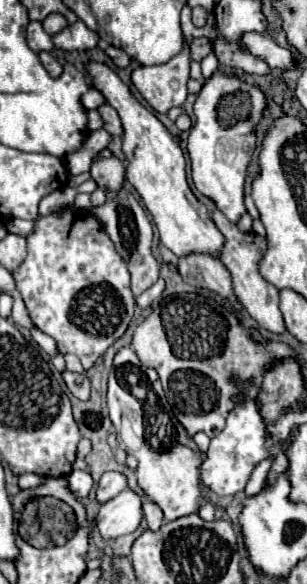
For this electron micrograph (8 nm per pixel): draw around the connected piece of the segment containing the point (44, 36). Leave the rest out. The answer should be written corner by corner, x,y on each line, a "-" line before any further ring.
30,21
28,31
26,31
26,39
28,39
28,47
36,53
40,51
52,51
52,37
42,29
40,21

